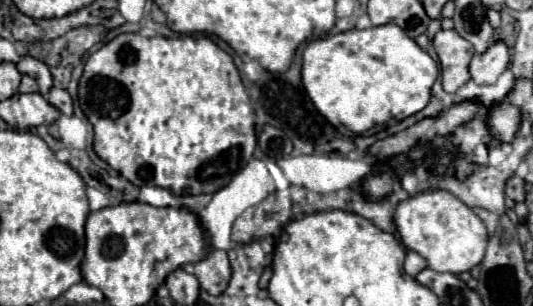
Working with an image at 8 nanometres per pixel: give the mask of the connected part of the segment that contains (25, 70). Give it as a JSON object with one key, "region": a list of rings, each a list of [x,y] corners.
{"region":[[[25,56],[25,58],[21,58],[21,60],[17,62],[17,68],[19,68],[21,74],[33,76],[33,78],[37,80],[39,92],[41,92],[43,96],[49,94],[49,90],[51,90],[51,86],[53,86],[53,78],[51,78],[49,68],[47,68],[43,62],[39,62],[39,60],[31,58],[31,56]]]}

